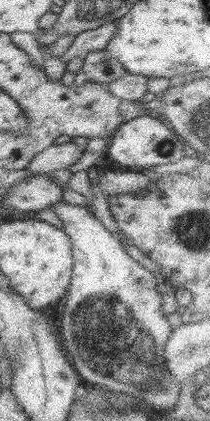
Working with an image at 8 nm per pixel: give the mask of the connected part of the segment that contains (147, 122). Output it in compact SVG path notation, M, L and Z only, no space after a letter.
M145 114L121 124L110 138L106 153L113 161L131 169L153 167L153 165L167 167L169 163L183 159L184 144L185 141L177 136L171 127L163 124L161 118L157 119Z

